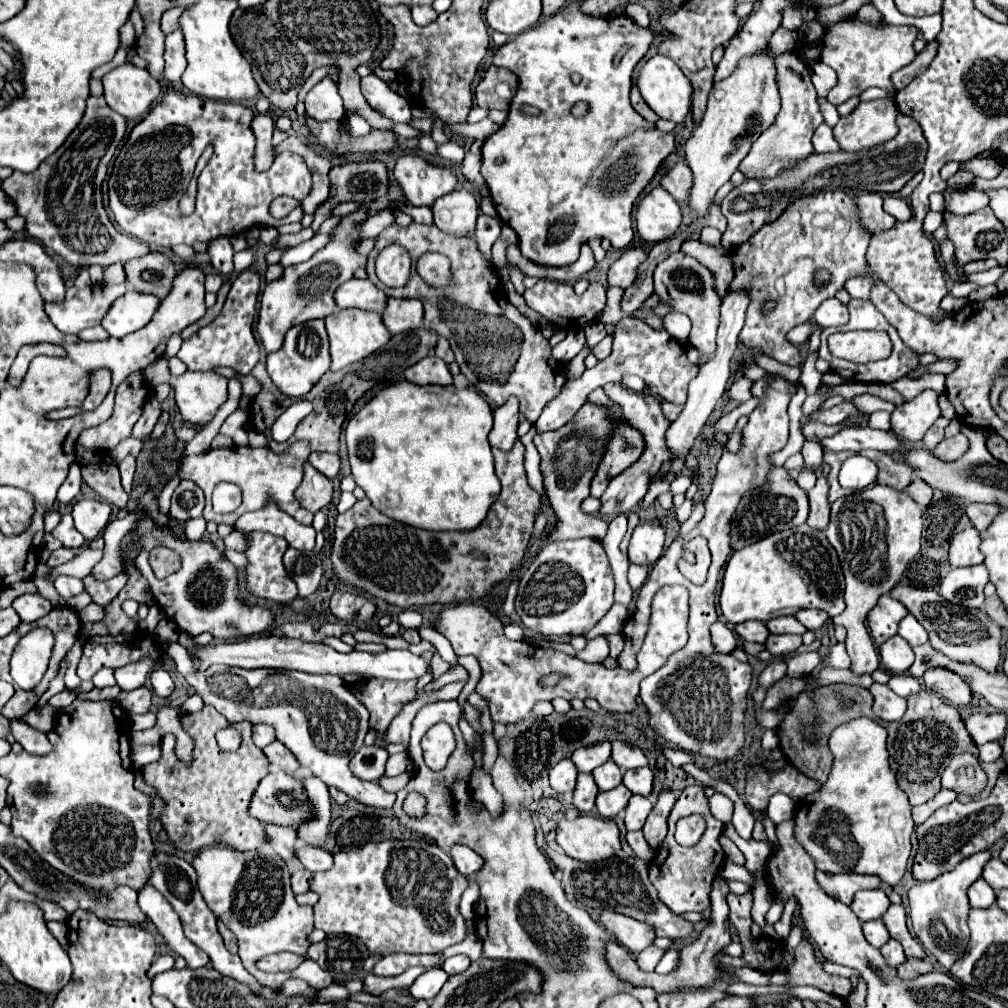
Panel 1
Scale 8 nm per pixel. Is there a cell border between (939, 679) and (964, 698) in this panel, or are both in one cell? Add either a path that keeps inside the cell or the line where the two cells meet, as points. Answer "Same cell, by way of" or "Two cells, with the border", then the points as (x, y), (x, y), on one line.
Same cell, by way of (949, 693)

